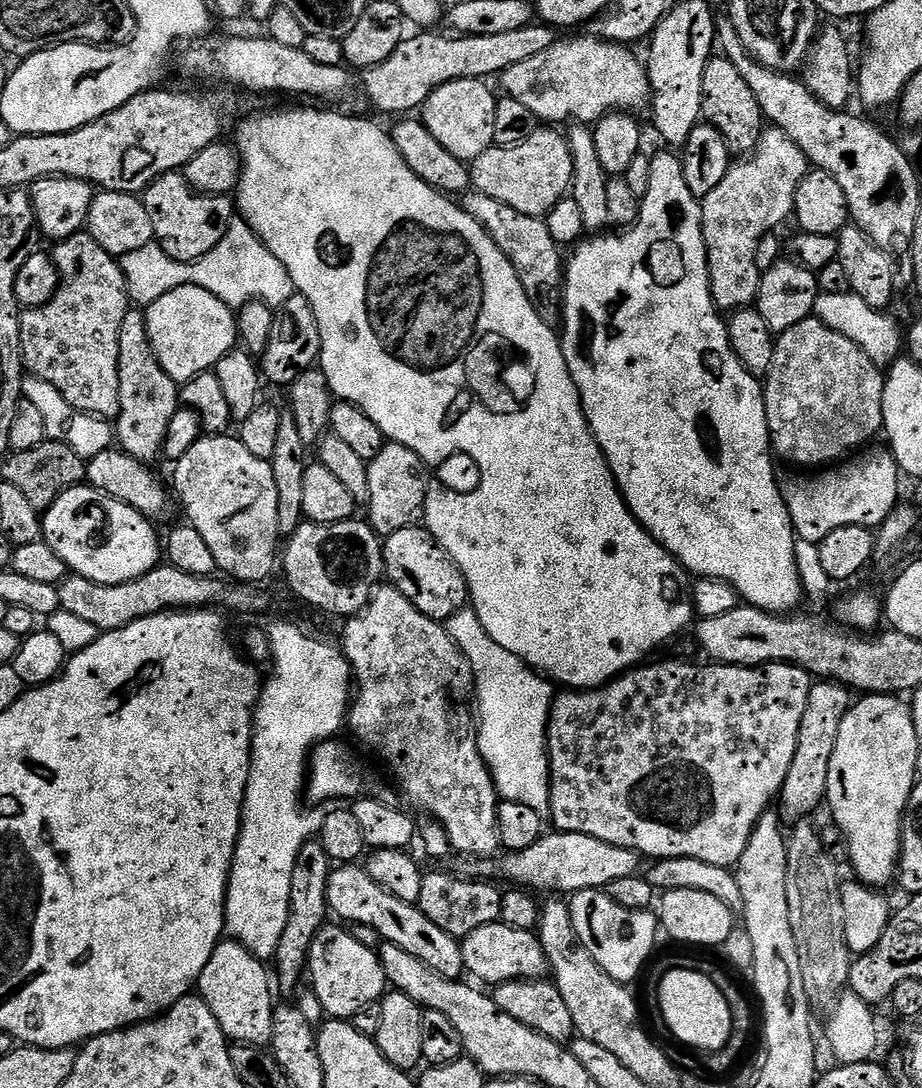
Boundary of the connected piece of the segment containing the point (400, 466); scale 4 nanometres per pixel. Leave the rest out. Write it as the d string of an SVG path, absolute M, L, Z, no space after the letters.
M385 443L383 450L373 460L368 461L370 494L366 505L366 519L376 531L376 535L387 538L398 530L417 527L423 521L424 507L430 487L429 465L401 444Z

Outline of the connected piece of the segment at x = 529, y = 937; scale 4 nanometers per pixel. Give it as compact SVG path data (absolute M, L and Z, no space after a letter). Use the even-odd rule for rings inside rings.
M502 923L478 926L474 934L463 937L460 949L465 973L484 986L495 986L507 980L539 980L549 975L548 959L535 931L514 930Z

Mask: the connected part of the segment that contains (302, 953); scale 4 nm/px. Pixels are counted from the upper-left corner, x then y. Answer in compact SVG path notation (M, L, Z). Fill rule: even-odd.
M319 839L308 841L306 846L302 846L302 850L298 850L294 874L290 878L290 914L286 918L286 930L282 930L282 942L278 942L274 957L279 987L281 984L288 992L295 993L301 987L300 976L302 980L308 966L310 946L317 934L326 927L327 920L324 919L329 919L326 890L333 867L332 860L326 850L322 850Z

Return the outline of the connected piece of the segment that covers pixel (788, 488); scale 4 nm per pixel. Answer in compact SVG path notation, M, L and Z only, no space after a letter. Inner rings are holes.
M884 446L876 447L869 447L827 470L796 474L800 476L783 481L782 491L792 519L792 529L803 543L805 540L812 546L819 545L820 540L826 538L830 530L838 530L838 526L879 529L884 519L896 509L901 499L902 473L891 451Z

